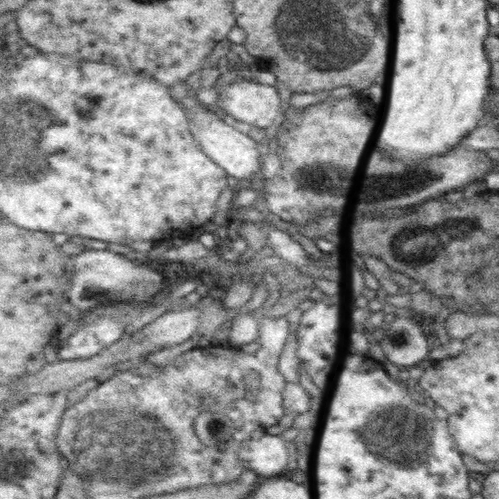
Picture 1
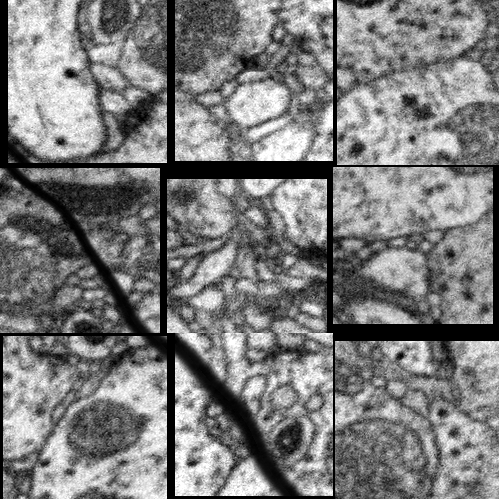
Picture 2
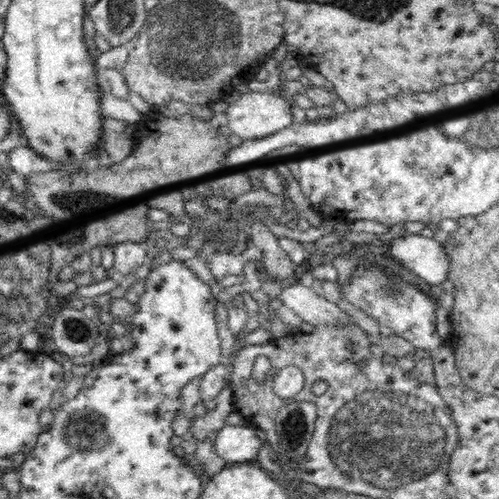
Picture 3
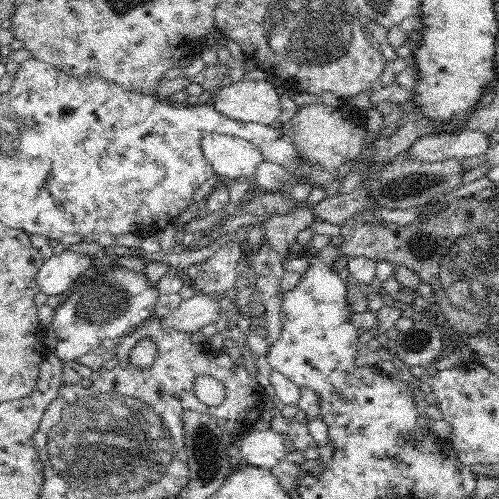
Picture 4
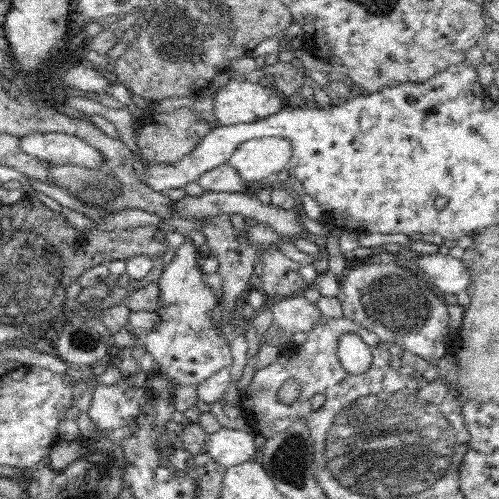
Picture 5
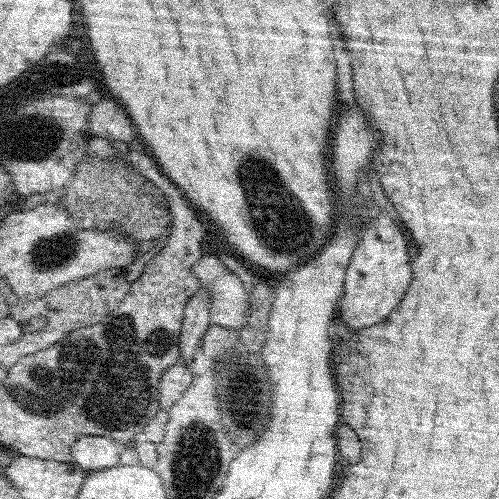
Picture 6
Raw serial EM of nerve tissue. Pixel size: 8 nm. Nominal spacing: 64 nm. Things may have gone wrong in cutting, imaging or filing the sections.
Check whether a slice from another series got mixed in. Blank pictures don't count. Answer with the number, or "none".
6

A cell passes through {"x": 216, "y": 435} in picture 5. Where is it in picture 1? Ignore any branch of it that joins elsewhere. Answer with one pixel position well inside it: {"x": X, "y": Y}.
{"x": 266, "y": 455}

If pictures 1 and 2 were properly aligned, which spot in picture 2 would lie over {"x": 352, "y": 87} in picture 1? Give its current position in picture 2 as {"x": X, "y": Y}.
{"x": 158, "y": 90}

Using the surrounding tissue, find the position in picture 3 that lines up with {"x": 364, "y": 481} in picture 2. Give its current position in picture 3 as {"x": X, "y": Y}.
{"x": 376, "y": 455}

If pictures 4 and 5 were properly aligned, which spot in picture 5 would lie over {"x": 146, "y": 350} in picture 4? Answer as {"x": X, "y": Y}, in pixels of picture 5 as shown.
{"x": 352, "y": 350}

